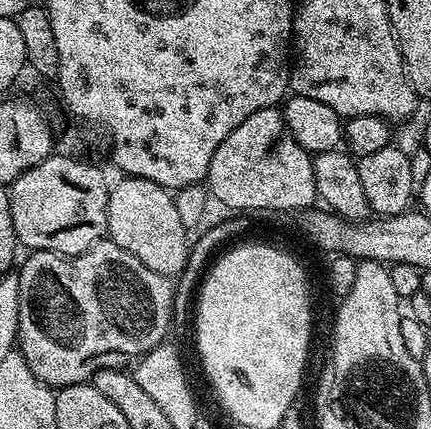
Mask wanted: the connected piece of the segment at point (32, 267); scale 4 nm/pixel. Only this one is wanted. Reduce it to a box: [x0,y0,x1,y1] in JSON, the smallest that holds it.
[17,238,172,389]

